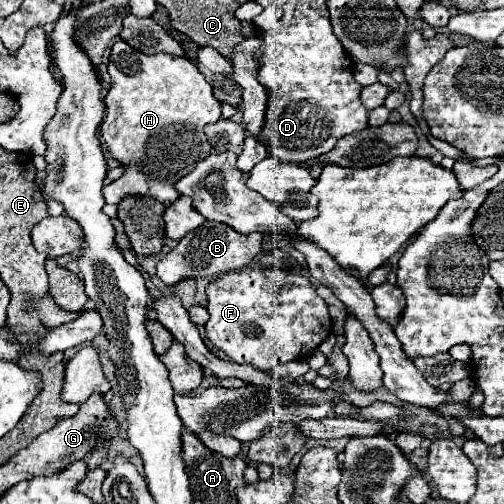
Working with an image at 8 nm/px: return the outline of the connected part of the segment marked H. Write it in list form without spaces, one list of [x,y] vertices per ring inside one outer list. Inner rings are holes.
[[[118,40],[112,46],[108,74],[112,78],[112,88],[104,98],[106,116],[100,124],[100,136],[108,152],[126,168],[126,174],[104,186],[106,204],[118,204],[128,194],[152,196],[162,204],[172,204],[178,198],[178,192],[174,190],[176,178],[192,172],[196,162],[204,160],[212,152],[212,146],[204,134],[204,126],[220,120],[220,102],[212,96],[212,86],[204,80],[192,60],[170,54],[144,56],[142,52],[130,48],[124,40]],[[114,80],[120,80],[120,84],[114,86]]]

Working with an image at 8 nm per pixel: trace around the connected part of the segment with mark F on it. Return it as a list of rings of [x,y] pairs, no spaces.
[[[244,268],[228,272],[206,286],[210,314],[206,322],[208,340],[238,364],[252,364],[260,370],[272,370],[284,362],[308,358],[332,332],[332,320],[326,302],[316,294],[316,282],[280,268]]]

